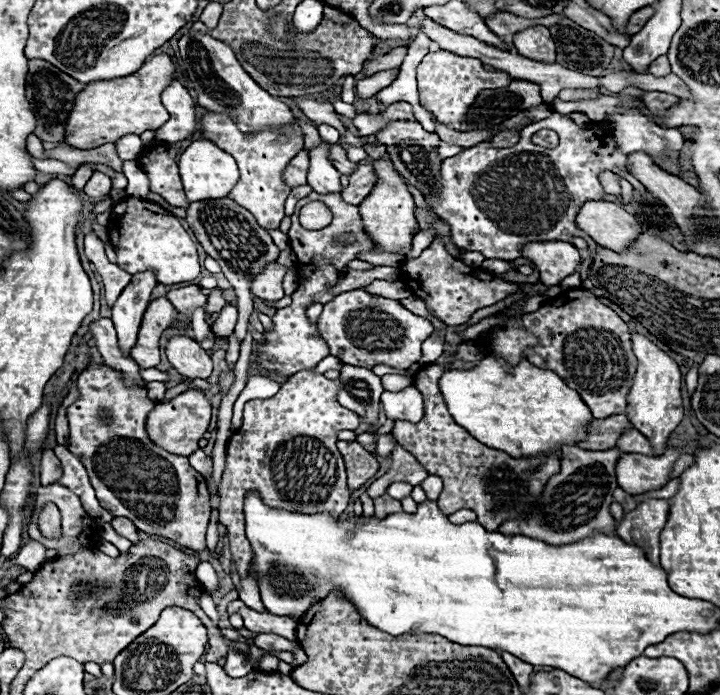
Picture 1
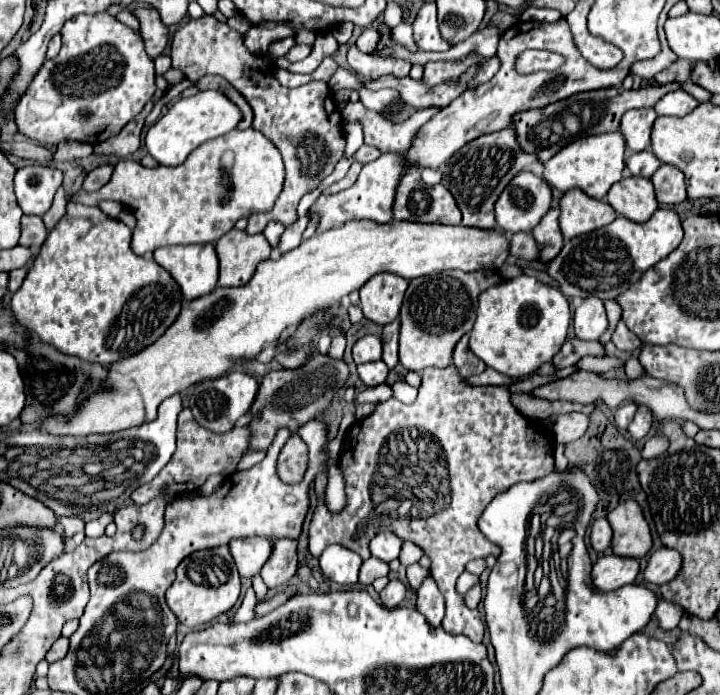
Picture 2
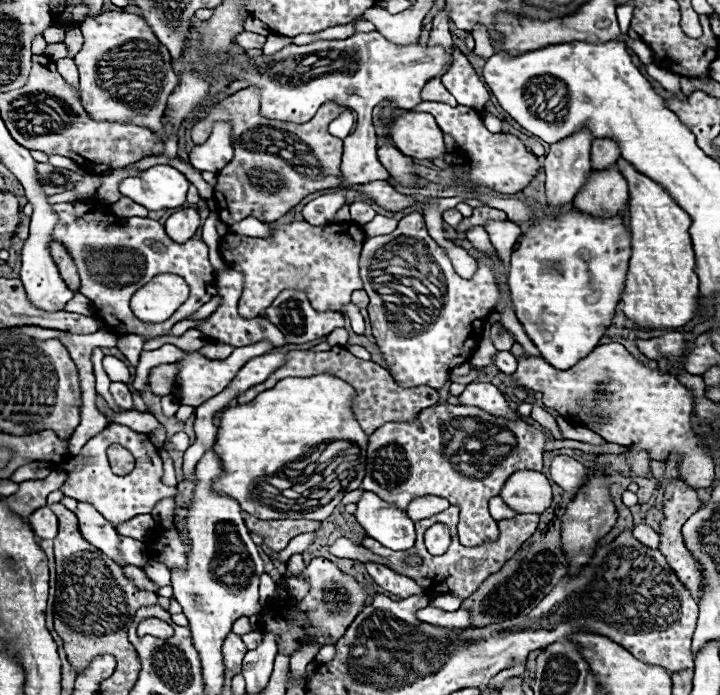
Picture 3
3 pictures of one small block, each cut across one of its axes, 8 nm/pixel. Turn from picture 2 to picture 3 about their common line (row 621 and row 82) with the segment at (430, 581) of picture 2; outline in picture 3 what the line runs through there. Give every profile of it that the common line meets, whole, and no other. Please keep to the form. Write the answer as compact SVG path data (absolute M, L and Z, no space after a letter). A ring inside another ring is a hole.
M432 78L430 82L426 82L426 86L420 92L420 98L422 100L428 100L428 102L444 102L444 104L450 104L450 106L456 106L458 104L454 100L454 96L442 86L442 80L440 78Z

